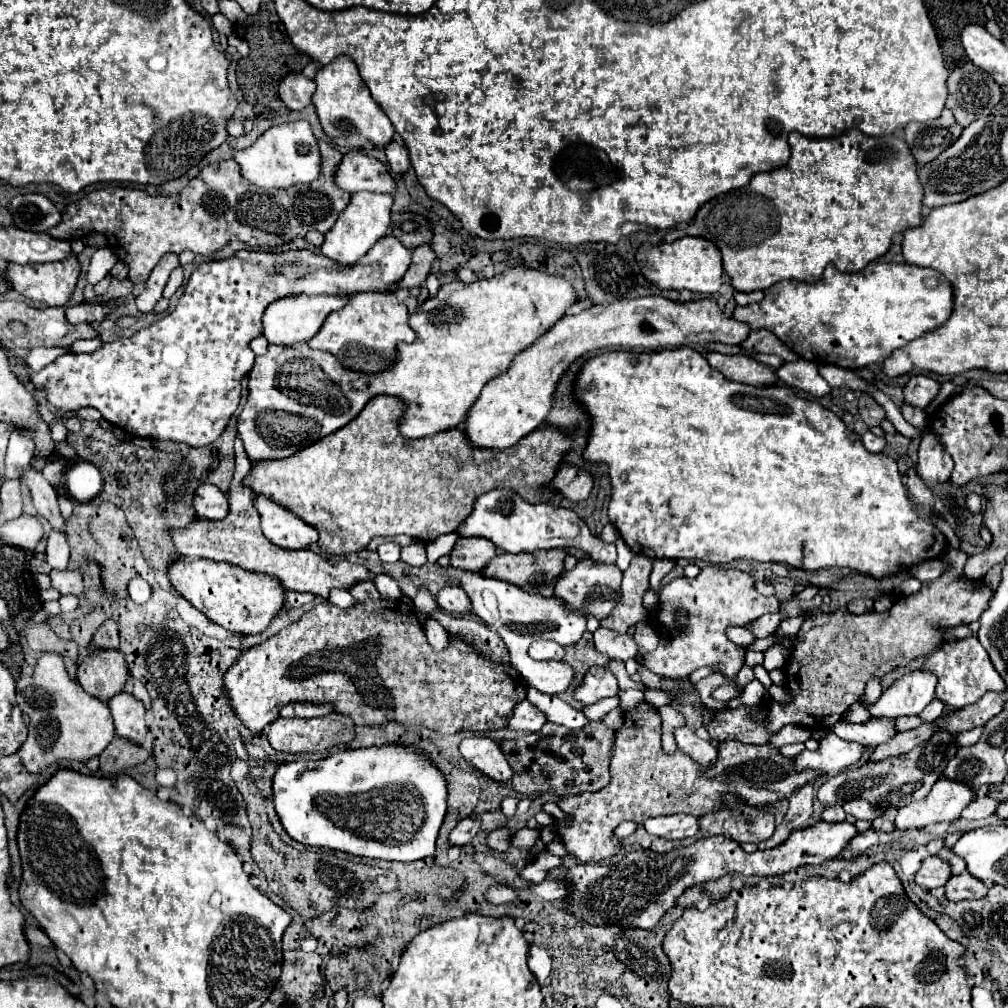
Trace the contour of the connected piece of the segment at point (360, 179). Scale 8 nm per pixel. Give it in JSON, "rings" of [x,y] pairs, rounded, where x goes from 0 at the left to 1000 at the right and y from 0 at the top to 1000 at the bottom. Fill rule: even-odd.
{"rings":[[[347,150],[341,154],[341,162],[337,162],[337,166],[333,168],[333,184],[345,191],[393,189],[393,180],[389,178],[383,162],[357,150]]]}

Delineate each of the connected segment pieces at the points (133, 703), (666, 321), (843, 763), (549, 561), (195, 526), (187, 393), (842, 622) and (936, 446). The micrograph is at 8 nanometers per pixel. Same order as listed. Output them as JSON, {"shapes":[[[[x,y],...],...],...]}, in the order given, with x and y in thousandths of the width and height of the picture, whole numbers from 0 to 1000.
{"shapes":[[[[123,688],[123,689],[113,689],[107,695],[107,701],[113,711],[115,729],[141,739],[147,727],[145,713],[143,713],[143,707],[145,707],[143,699],[137,693],[133,693],[133,689]]],[[[655,293],[647,295],[635,295],[635,297],[619,297],[611,299],[607,303],[589,303],[585,307],[579,307],[573,313],[562,313],[552,322],[548,322],[534,338],[530,338],[526,344],[516,348],[502,370],[486,376],[480,382],[480,388],[474,392],[470,402],[464,406],[464,412],[460,420],[456,422],[460,428],[460,434],[468,443],[482,443],[482,445],[504,445],[510,439],[514,439],[518,434],[528,430],[538,422],[542,412],[548,406],[548,390],[552,386],[554,376],[563,366],[563,362],[587,346],[601,346],[601,344],[623,344],[623,346],[665,346],[665,344],[679,344],[687,340],[720,340],[720,342],[732,342],[742,334],[742,324],[738,320],[730,320],[726,314],[718,313],[718,309],[710,303],[708,297],[694,297],[694,299],[683,299],[673,301],[659,297]]],[[[821,727],[813,735],[813,741],[810,745],[798,743],[794,749],[790,749],[788,763],[792,767],[806,763],[815,769],[829,769],[837,761],[851,757],[855,747],[857,747],[857,741],[853,741],[851,737],[843,737],[843,735],[833,733],[827,727]]],[[[532,547],[532,551],[492,551],[478,566],[478,572],[496,574],[526,586],[528,582],[538,582],[552,574],[560,564],[562,547]]],[[[238,434],[234,436],[234,465],[232,465],[232,475],[226,485],[226,497],[228,497],[228,507],[222,515],[198,515],[194,513],[188,521],[185,523],[171,523],[169,535],[173,543],[187,555],[214,555],[214,557],[224,557],[230,561],[236,561],[244,566],[254,566],[254,568],[264,568],[276,578],[286,584],[286,586],[306,586],[312,590],[317,590],[325,594],[327,584],[347,584],[353,578],[365,576],[367,566],[361,561],[347,559],[343,555],[331,555],[331,553],[319,553],[308,545],[302,547],[282,547],[274,541],[270,541],[260,525],[258,525],[258,511],[252,503],[252,491],[244,483],[240,483],[242,471],[248,467],[248,455],[238,439]]],[[[385,233],[385,235],[379,235],[371,241],[371,245],[359,253],[351,263],[337,263],[335,259],[331,257],[325,257],[323,253],[319,253],[317,249],[312,249],[312,247],[284,247],[284,249],[278,249],[278,251],[272,251],[272,249],[236,249],[232,255],[228,257],[220,257],[220,259],[206,259],[206,261],[200,261],[196,263],[188,277],[185,279],[183,283],[183,293],[179,295],[175,307],[157,316],[155,320],[151,320],[147,326],[139,326],[137,330],[133,330],[131,334],[127,336],[115,336],[111,340],[103,340],[99,346],[95,346],[93,350],[63,350],[60,352],[56,358],[52,358],[50,362],[46,362],[42,368],[38,370],[32,370],[30,372],[30,378],[34,384],[42,386],[46,390],[46,396],[48,400],[52,400],[54,404],[65,408],[65,410],[73,410],[77,408],[79,404],[93,404],[101,410],[101,414],[105,418],[109,418],[113,424],[125,428],[127,432],[131,434],[141,434],[141,436],[159,436],[159,438],[177,438],[177,439],[185,439],[188,443],[202,443],[210,438],[214,438],[218,434],[218,430],[222,428],[226,416],[230,414],[230,410],[234,408],[236,400],[238,400],[238,378],[240,374],[250,366],[252,362],[252,348],[248,346],[248,338],[258,334],[260,332],[260,313],[262,313],[262,307],[272,301],[274,297],[280,297],[280,295],[286,295],[286,293],[349,293],[349,291],[357,291],[357,289],[367,289],[367,291],[391,291],[393,287],[393,281],[401,275],[401,271],[405,269],[407,265],[407,257],[409,257],[409,249],[403,247],[393,235]]],[[[940,543],[933,553],[933,557],[938,559],[938,566],[931,574],[915,578],[911,588],[903,592],[891,592],[885,604],[873,610],[869,606],[847,610],[837,604],[831,604],[827,608],[815,608],[813,604],[800,606],[798,610],[802,614],[792,628],[790,644],[786,648],[786,660],[782,660],[780,664],[780,680],[788,695],[782,699],[764,695],[760,699],[762,721],[744,717],[742,705],[748,701],[732,701],[710,707],[708,715],[702,719],[704,731],[710,735],[728,733],[734,737],[758,739],[762,737],[766,725],[772,725],[782,717],[802,721],[804,725],[825,721],[825,717],[833,715],[839,703],[849,697],[865,672],[875,674],[887,662],[923,650],[935,638],[935,628],[931,626],[933,622],[960,620],[974,610],[980,594],[984,592],[984,584],[976,574],[964,576],[954,572],[958,555],[960,549],[956,549],[954,545]]],[[[917,428],[909,461],[909,469],[913,471],[913,475],[919,479],[919,483],[925,485],[927,481],[940,477],[944,465],[944,453],[937,447],[937,443],[933,443],[933,438],[923,428]]]]}

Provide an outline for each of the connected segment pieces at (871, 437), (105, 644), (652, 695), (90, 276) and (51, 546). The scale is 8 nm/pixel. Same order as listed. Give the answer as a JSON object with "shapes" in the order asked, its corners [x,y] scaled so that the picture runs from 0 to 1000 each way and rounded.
{"shapes":[[[[859,428],[855,434],[855,441],[863,447],[863,449],[875,449],[877,441],[879,441],[879,436],[877,434],[869,434],[865,428]]],[[[105,616],[93,630],[91,642],[93,644],[117,644],[117,622],[115,616]]],[[[643,684],[643,688],[639,688],[639,689],[641,689],[641,695],[645,699],[649,699],[649,701],[657,701],[657,699],[665,699],[667,697],[667,691],[657,684],[653,684],[653,686]]],[[[97,247],[91,257],[89,257],[89,263],[87,263],[87,271],[85,271],[85,277],[89,283],[95,283],[99,277],[103,277],[109,267],[113,265],[115,261],[115,253],[111,253],[109,247]]],[[[52,525],[48,529],[48,543],[46,543],[46,557],[54,564],[65,564],[69,555],[69,545],[65,537],[65,527],[56,527]]]]}

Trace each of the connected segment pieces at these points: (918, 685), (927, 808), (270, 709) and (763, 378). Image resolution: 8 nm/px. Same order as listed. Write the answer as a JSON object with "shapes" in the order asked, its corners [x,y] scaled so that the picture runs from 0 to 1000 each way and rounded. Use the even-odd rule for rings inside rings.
{"shapes":[[[[905,666],[893,672],[883,684],[875,688],[875,695],[859,699],[865,711],[893,711],[909,709],[925,693],[929,684],[929,672],[921,666]]],[[[931,773],[921,791],[905,795],[889,805],[887,820],[891,824],[917,822],[925,816],[944,816],[952,811],[954,803],[964,795],[964,783],[954,777]]],[[[389,594],[355,598],[347,604],[317,598],[302,608],[296,618],[286,620],[266,636],[238,648],[232,660],[222,668],[222,689],[228,695],[232,709],[250,727],[258,727],[276,713],[278,701],[290,695],[333,697],[331,705],[349,711],[353,719],[395,715],[401,719],[423,721],[433,727],[488,725],[498,723],[500,713],[508,709],[508,701],[520,695],[520,682],[520,674],[516,674],[506,660],[494,660],[472,650],[468,642],[456,638],[452,632],[448,632],[442,646],[431,646],[423,636],[421,624],[413,618],[411,606],[403,598]]],[[[702,350],[702,360],[716,368],[722,376],[726,378],[734,378],[734,380],[742,380],[742,382],[768,382],[772,376],[768,372],[768,366],[764,364],[756,364],[754,360],[750,360],[748,356],[740,354],[740,352],[718,352],[718,350]]]]}

